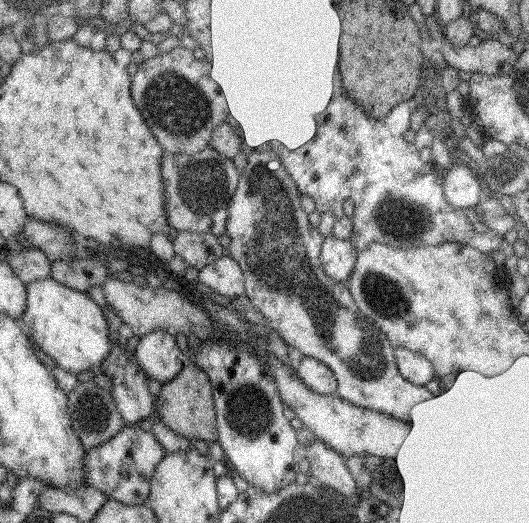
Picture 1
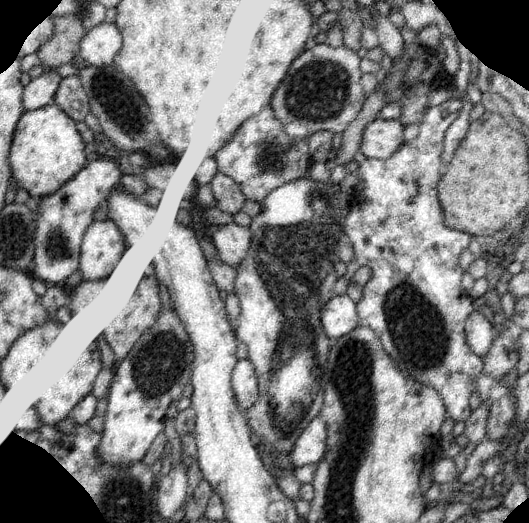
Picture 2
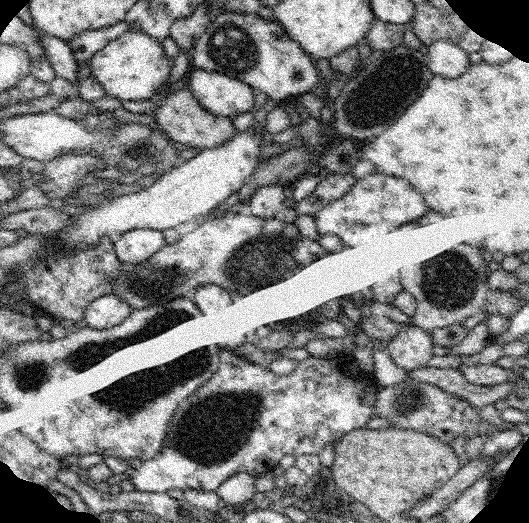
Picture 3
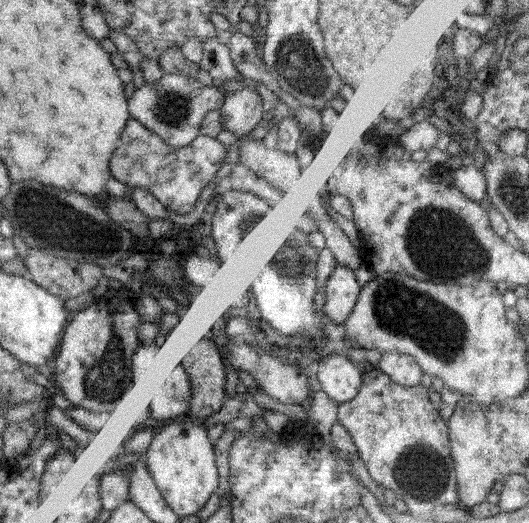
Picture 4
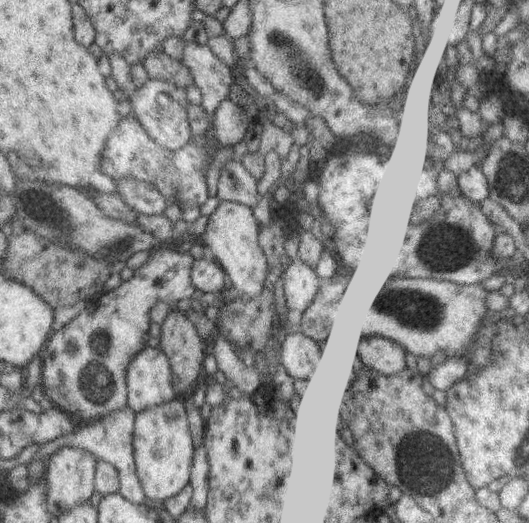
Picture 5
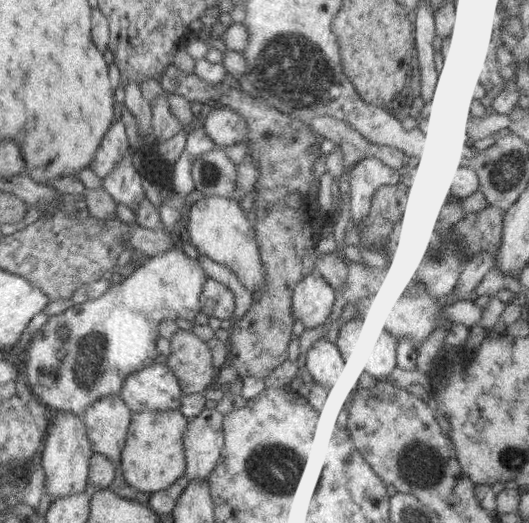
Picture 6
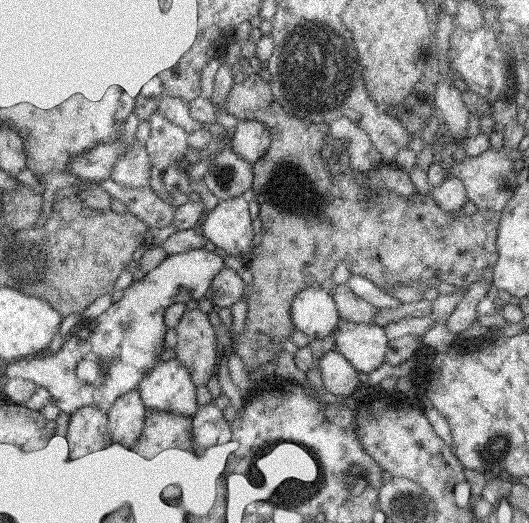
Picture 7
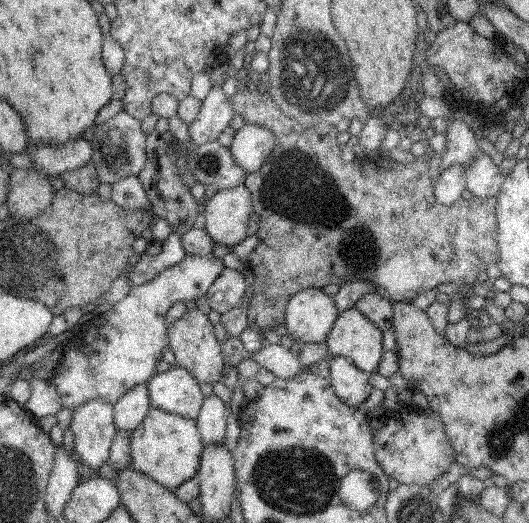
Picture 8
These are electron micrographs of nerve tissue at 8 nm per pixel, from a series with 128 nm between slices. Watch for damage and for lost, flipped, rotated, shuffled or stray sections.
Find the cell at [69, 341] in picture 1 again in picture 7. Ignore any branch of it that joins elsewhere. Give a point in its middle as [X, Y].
[14, 325]

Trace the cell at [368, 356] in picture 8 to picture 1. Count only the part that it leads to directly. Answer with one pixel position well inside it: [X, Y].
[414, 366]

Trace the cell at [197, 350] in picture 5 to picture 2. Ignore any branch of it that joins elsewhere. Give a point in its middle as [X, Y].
[123, 321]

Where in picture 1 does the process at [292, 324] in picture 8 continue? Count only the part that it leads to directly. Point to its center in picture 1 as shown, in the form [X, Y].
[339, 258]

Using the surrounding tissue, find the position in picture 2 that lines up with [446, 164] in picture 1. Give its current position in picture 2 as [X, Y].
[474, 308]

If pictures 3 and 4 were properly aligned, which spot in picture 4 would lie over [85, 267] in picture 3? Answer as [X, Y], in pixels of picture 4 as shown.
[380, 412]

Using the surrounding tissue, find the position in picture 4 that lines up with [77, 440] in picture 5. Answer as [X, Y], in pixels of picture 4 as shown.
[76, 437]

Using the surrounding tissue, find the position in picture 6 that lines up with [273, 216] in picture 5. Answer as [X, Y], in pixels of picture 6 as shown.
[281, 216]

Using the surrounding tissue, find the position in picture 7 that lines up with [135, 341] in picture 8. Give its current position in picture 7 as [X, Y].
[136, 335]

